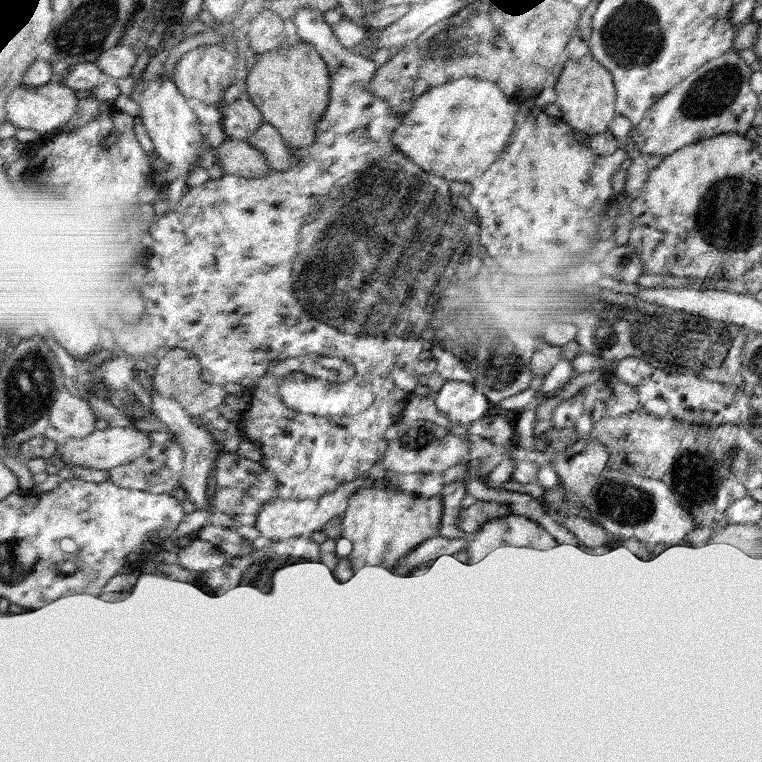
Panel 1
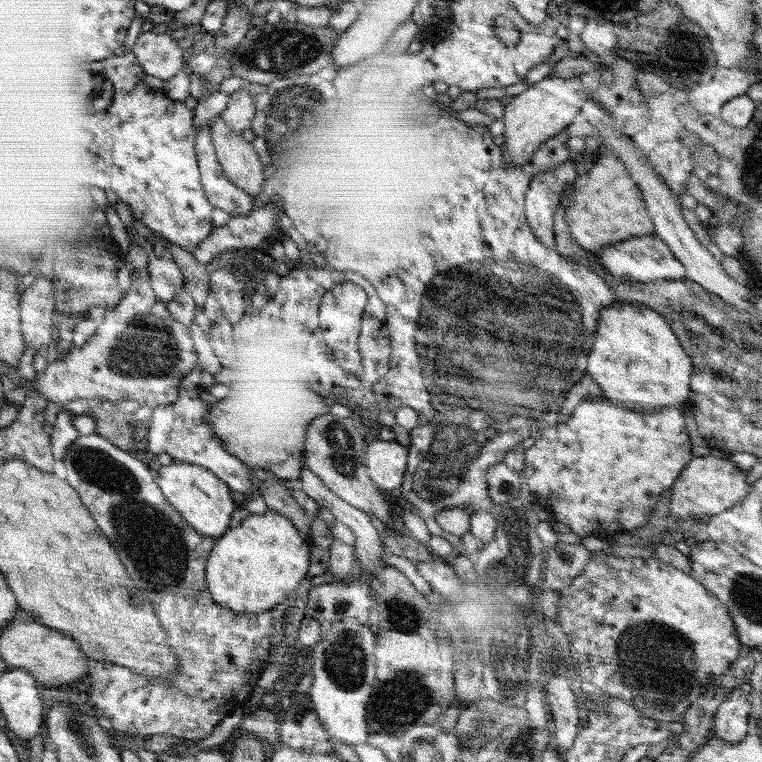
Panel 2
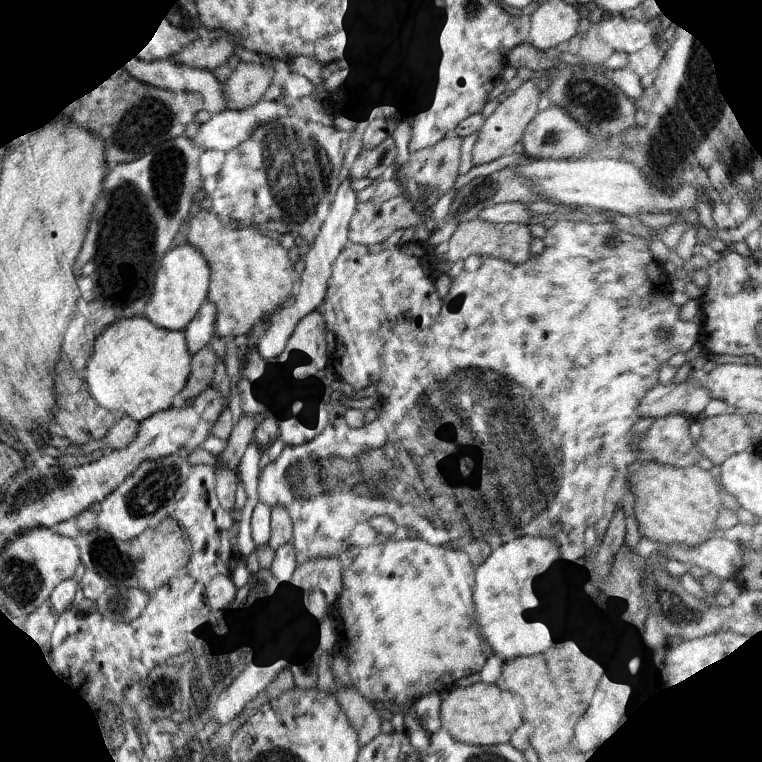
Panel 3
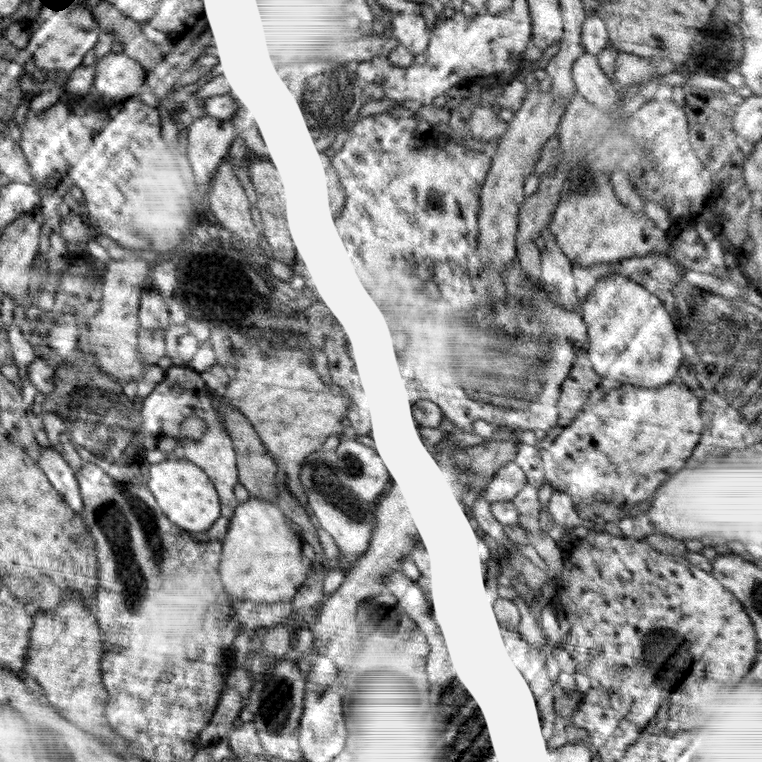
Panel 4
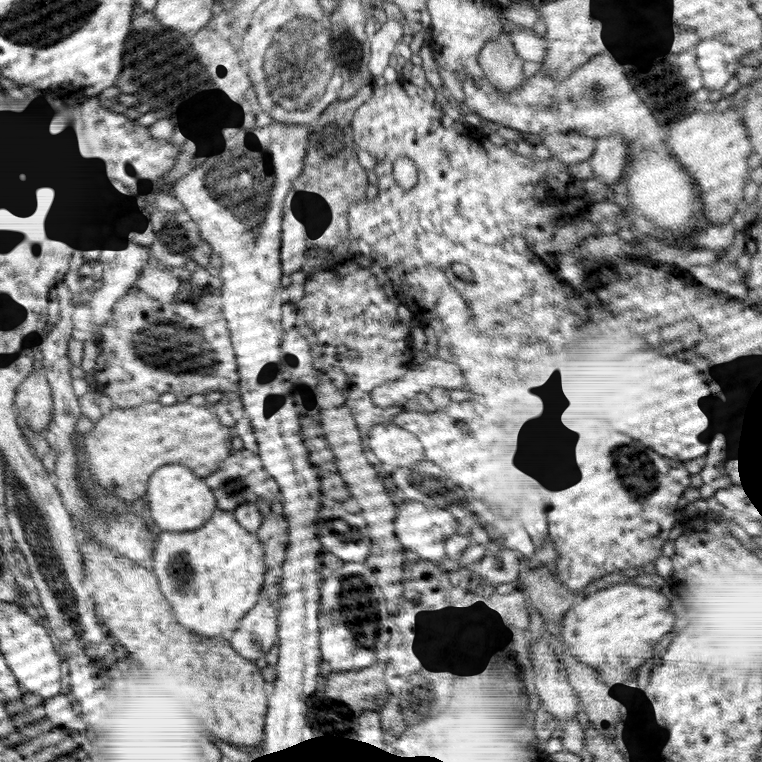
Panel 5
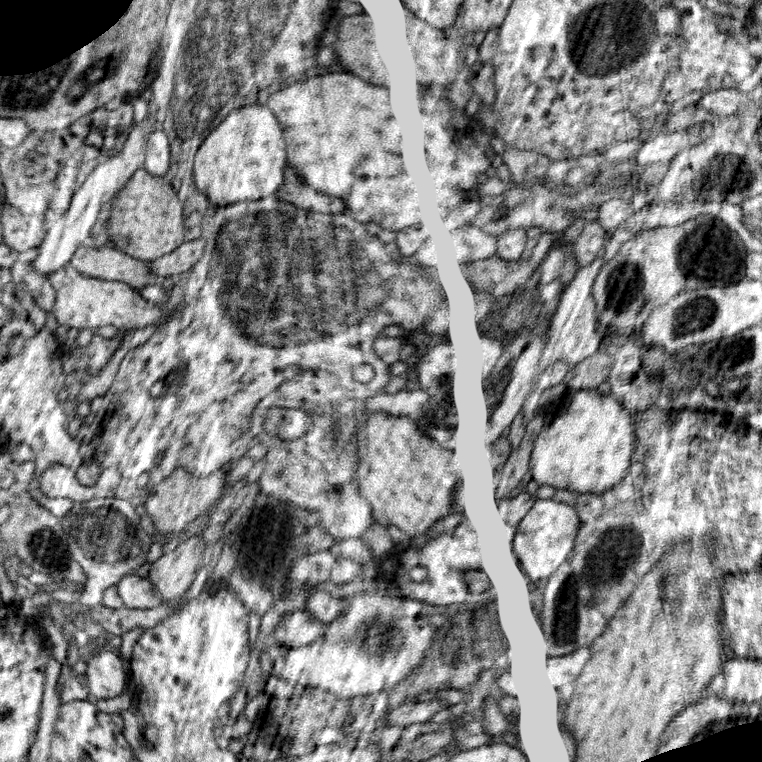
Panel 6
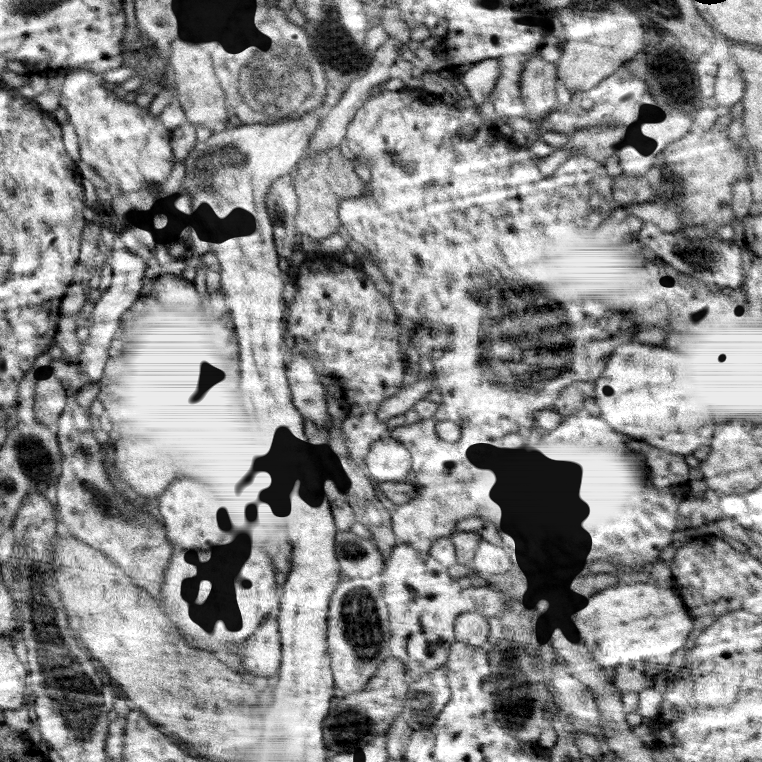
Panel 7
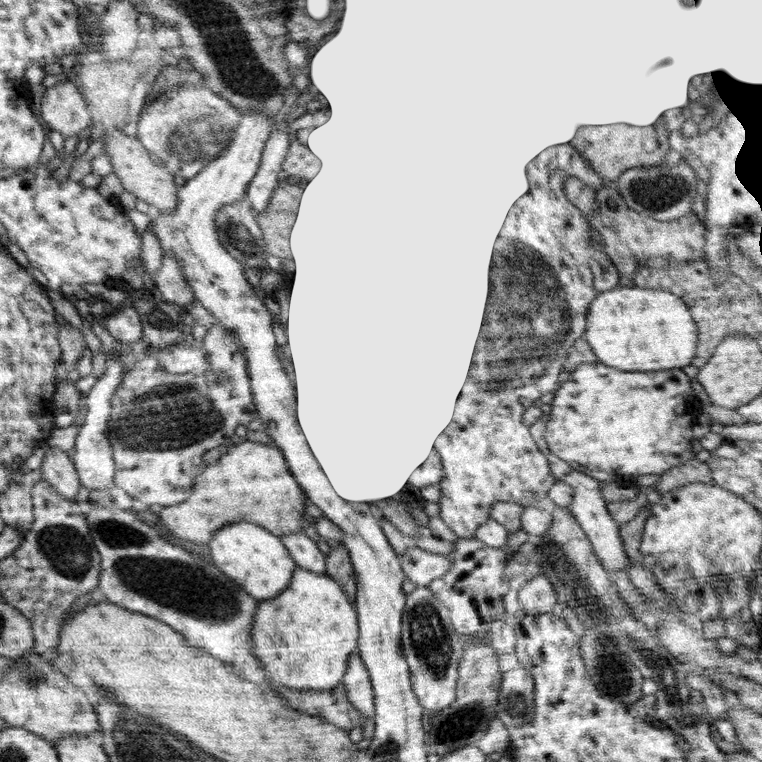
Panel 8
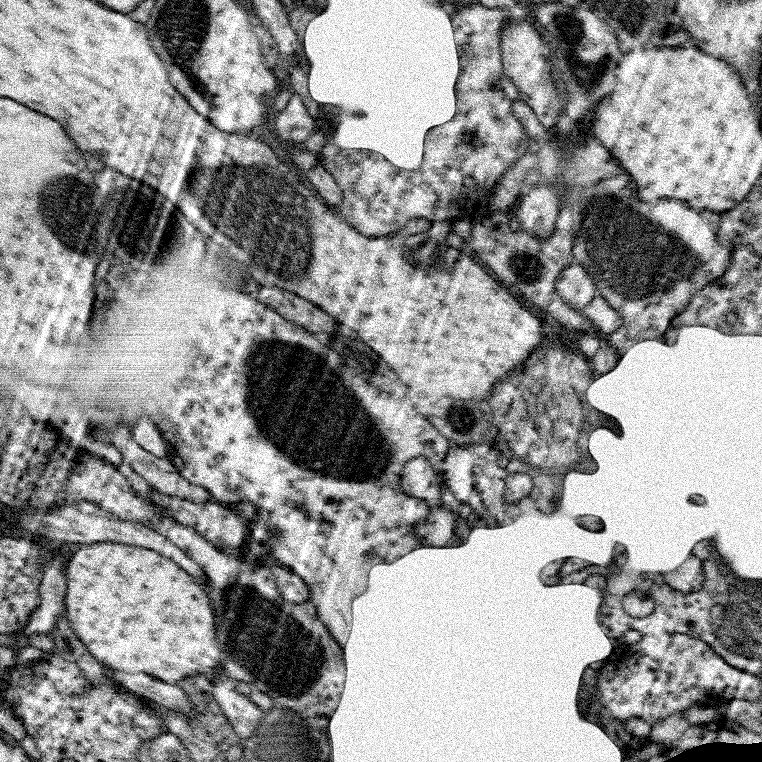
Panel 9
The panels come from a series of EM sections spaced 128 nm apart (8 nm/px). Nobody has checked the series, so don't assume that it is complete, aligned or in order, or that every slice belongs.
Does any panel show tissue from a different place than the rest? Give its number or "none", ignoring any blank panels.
9

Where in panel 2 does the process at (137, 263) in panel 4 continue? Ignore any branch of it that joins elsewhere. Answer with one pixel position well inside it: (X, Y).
(139, 353)

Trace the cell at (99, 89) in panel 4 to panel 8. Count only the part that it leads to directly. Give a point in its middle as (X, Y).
(64, 109)

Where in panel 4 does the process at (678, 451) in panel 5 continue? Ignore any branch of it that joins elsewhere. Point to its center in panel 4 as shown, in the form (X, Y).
(632, 338)

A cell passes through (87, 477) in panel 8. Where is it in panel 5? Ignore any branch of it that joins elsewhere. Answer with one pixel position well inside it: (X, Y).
(123, 259)

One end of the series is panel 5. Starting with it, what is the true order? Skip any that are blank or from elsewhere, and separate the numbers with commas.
5, 7, 8, 3, 1, 2, 6, 4

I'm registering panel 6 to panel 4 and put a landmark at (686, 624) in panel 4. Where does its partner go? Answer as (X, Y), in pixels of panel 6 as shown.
(563, 28)

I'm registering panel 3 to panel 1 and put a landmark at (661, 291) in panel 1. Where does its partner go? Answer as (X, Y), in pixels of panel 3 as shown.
(263, 674)

